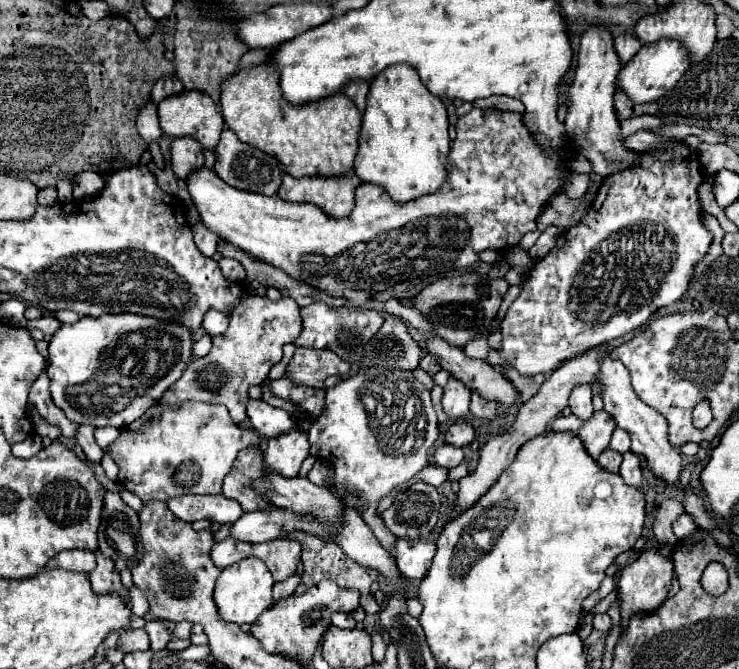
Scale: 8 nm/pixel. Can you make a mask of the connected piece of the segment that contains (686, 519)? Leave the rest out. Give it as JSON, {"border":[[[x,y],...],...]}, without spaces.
{"border":[[[683,513],[683,515],[681,515],[679,519],[675,519],[675,523],[673,523],[673,533],[675,533],[677,539],[683,539],[683,537],[691,535],[695,529],[697,529],[697,525],[695,525],[695,521],[693,521],[693,517],[691,517],[689,513]]]}

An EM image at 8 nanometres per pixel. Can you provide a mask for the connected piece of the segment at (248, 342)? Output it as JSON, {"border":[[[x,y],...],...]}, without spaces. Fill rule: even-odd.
{"border":[[[251,295],[235,315],[231,315],[227,333],[213,337],[213,347],[205,357],[193,357],[183,371],[181,379],[173,383],[161,397],[161,405],[175,405],[187,399],[219,403],[229,409],[229,415],[235,423],[247,419],[247,401],[249,387],[261,385],[269,369],[283,359],[283,345],[293,343],[301,333],[301,315],[299,305],[283,297],[281,301],[269,301],[267,297]]]}

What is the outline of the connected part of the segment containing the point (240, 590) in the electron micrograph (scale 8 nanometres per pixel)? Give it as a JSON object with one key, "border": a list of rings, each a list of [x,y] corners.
{"border":[[[243,559],[239,563],[225,567],[217,579],[215,595],[213,595],[221,619],[229,621],[229,623],[237,623],[237,625],[253,623],[261,611],[271,607],[273,583],[275,581],[271,579],[271,573],[267,571],[267,567],[261,559]]]}

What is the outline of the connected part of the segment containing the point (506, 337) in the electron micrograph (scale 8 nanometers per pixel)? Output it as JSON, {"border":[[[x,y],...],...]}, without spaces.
{"border":[[[677,143],[675,147],[671,149],[661,149],[661,147],[653,147],[649,151],[643,153],[643,163],[639,163],[639,167],[635,167],[635,171],[621,171],[621,173],[615,173],[615,175],[609,175],[603,179],[597,195],[593,197],[593,203],[589,207],[589,213],[587,217],[583,217],[575,227],[571,227],[567,233],[561,233],[557,237],[557,243],[555,247],[543,257],[539,259],[533,269],[529,271],[525,283],[523,283],[523,289],[519,293],[519,297],[511,303],[511,307],[507,309],[505,317],[503,317],[503,327],[501,327],[501,347],[499,349],[489,349],[489,355],[487,355],[487,363],[489,365],[495,365],[495,367],[505,367],[505,365],[511,365],[513,369],[517,369],[521,375],[551,375],[563,361],[579,355],[579,353],[585,353],[601,343],[607,343],[611,339],[617,339],[621,335],[627,335],[629,331],[645,325],[649,321],[649,317],[661,309],[661,307],[667,307],[671,303],[677,303],[681,299],[681,295],[687,291],[687,285],[693,277],[693,267],[697,265],[697,261],[703,259],[703,255],[707,253],[709,245],[711,245],[711,233],[703,227],[701,219],[699,219],[699,213],[701,213],[701,203],[699,203],[699,197],[697,197],[697,187],[699,183],[703,181],[703,171],[699,171],[699,159],[697,159],[697,151],[683,145],[683,143]]]}

